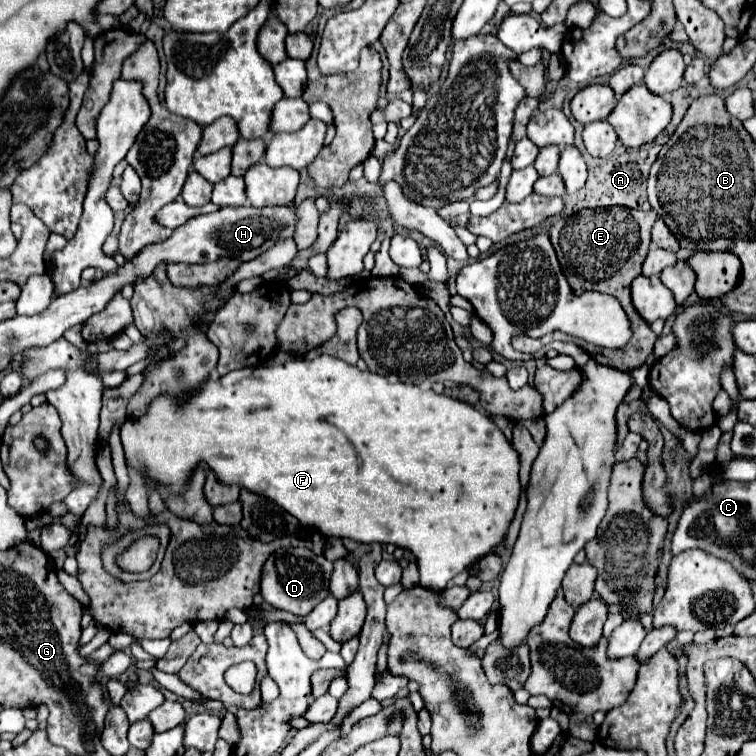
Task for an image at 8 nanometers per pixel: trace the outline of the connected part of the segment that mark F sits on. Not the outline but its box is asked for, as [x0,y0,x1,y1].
[121,355,525,591]

